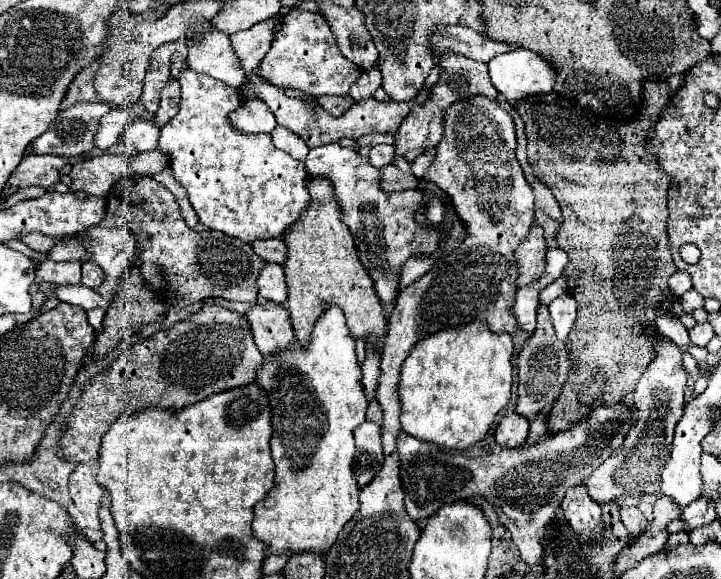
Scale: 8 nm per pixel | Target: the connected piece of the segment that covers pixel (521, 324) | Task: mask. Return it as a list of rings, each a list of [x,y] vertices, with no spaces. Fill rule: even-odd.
[[[540,279],[516,291],[516,303],[512,307],[512,313],[518,323],[518,329],[524,333],[532,333],[536,327],[536,307],[540,303],[536,297],[538,293],[540,293]]]

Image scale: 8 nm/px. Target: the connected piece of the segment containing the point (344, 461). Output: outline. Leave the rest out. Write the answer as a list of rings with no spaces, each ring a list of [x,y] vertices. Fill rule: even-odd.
[[[328,307],[324,315],[320,315],[320,319],[316,321],[316,327],[312,331],[312,339],[308,349],[302,349],[300,345],[294,345],[290,351],[282,351],[274,357],[268,357],[268,361],[264,363],[264,367],[256,373],[256,381],[268,391],[268,399],[272,403],[272,427],[274,427],[274,435],[272,435],[272,459],[276,465],[276,477],[274,477],[274,487],[270,489],[270,493],[254,507],[254,537],[262,539],[262,543],[268,545],[268,551],[272,555],[294,555],[294,553],[328,553],[330,547],[334,545],[338,533],[342,531],[342,527],[354,517],[354,513],[358,511],[358,485],[352,473],[352,457],[354,457],[354,429],[356,425],[360,425],[362,421],[366,421],[366,397],[364,397],[364,387],[362,387],[362,373],[360,373],[360,365],[356,359],[356,341],[350,337],[346,321],[344,321],[344,313],[340,311],[340,307]]]

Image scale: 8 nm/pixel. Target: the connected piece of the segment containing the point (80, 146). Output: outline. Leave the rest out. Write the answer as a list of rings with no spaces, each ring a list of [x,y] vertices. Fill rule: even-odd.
[[[76,103],[70,109],[60,111],[60,115],[50,123],[48,131],[30,143],[30,151],[38,155],[58,155],[66,159],[72,157],[90,159],[88,151],[94,149],[94,135],[98,133],[102,115],[106,115],[108,111],[110,107],[106,103]]]

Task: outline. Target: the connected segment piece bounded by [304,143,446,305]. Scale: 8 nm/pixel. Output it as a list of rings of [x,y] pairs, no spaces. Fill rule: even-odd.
[[[338,143],[310,149],[308,157],[304,159],[304,165],[312,179],[328,179],[332,183],[334,197],[342,209],[342,221],[344,225],[348,225],[354,237],[358,259],[372,277],[374,291],[384,305],[392,303],[398,295],[400,271],[404,261],[414,255],[434,253],[438,249],[438,225],[442,223],[446,213],[444,203],[440,199],[424,201],[424,195],[420,195],[418,189],[384,193],[380,189],[380,169],[372,167],[368,157],[362,157],[356,149],[345,148]],[[418,211],[426,213],[428,229],[416,223],[414,215]]]

